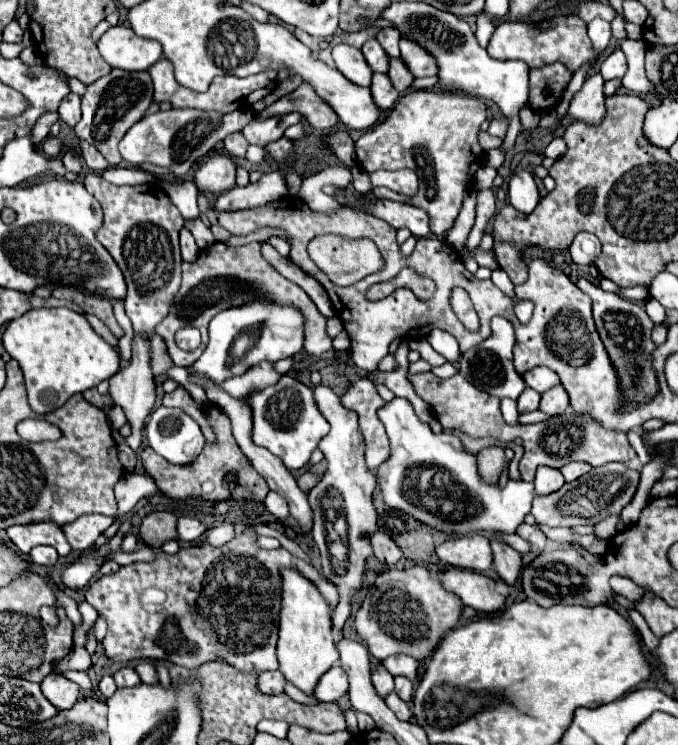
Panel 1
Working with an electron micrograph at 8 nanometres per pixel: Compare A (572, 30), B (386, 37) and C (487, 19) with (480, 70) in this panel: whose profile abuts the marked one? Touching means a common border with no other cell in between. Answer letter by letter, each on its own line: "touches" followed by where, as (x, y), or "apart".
A: touches (506, 59)
B: touches (398, 31)
C: touches (478, 41)

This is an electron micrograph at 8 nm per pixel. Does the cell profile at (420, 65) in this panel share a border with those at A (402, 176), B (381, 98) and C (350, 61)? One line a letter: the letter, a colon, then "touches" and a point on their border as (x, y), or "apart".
A: apart
B: apart
C: apart

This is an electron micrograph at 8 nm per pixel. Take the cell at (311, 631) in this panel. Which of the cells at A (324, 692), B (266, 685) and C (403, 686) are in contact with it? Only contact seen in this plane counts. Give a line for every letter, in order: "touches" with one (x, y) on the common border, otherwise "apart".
A: touches (322, 675)
B: touches (282, 674)
C: apart

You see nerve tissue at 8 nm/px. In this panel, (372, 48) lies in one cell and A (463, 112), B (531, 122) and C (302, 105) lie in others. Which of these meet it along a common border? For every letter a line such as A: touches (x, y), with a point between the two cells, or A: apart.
A: apart
B: apart
C: apart

